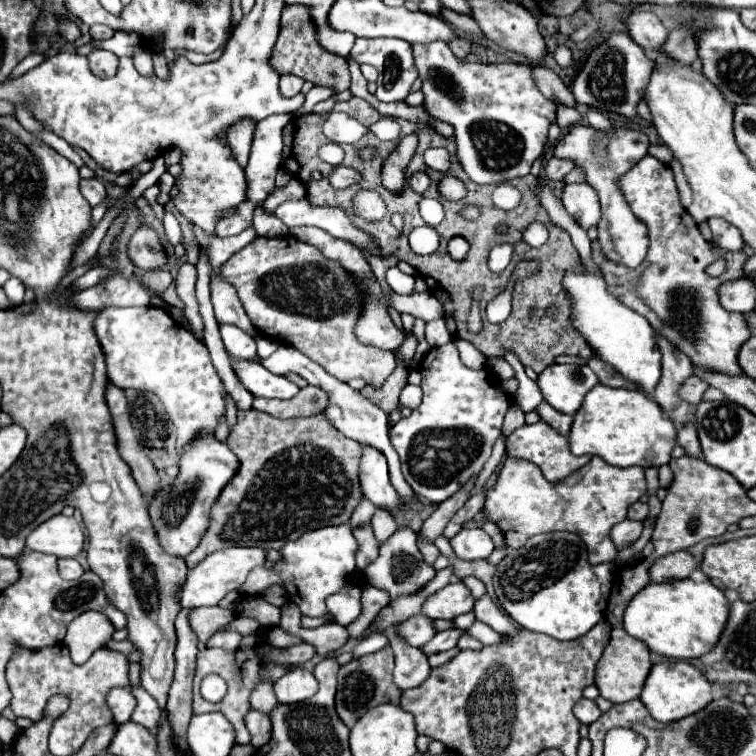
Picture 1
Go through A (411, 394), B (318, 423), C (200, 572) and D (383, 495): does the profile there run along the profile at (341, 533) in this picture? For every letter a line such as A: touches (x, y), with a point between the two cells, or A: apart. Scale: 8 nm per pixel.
A: apart
B: touches (313, 530)
C: touches (248, 575)
D: apart

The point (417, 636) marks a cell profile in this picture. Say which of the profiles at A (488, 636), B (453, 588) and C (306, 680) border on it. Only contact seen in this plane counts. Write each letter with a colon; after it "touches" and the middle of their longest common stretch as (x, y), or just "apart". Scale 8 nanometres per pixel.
A: apart
B: touches (427, 616)
C: apart

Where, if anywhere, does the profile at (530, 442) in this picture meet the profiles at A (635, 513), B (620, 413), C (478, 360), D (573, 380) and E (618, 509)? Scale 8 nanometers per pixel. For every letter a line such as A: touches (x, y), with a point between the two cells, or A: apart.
A: apart
B: touches (576, 454)
C: apart
D: apart
E: touches (542, 471)

